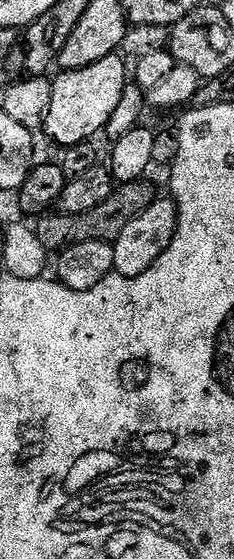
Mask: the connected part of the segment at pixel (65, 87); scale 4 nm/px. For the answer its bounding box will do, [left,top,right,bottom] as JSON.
[43,53,127,148]

